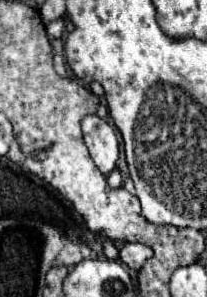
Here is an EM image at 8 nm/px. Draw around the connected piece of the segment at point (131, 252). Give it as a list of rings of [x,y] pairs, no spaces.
[[[123,244],[119,248],[119,260],[131,270],[141,270],[147,258],[153,256],[153,250],[143,244]]]

